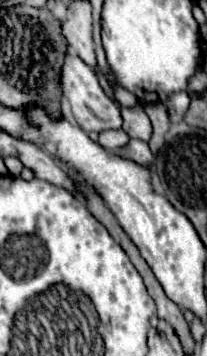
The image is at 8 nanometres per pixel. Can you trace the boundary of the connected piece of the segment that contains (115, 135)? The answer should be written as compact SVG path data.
M108 129L108 131L102 131L102 133L98 133L98 145L102 145L106 151L116 151L116 149L120 149L124 143L128 143L128 135L122 131L122 129L118 129L118 131L112 131L112 129Z

